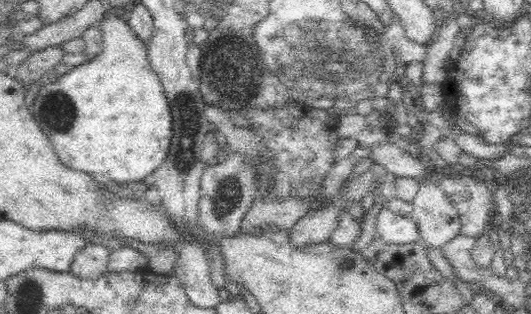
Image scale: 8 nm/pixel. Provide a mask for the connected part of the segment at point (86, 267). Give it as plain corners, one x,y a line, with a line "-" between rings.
83,243
69,265
71,273
83,279
95,279
97,275
107,271
107,257
111,247
109,245
95,245
95,243

